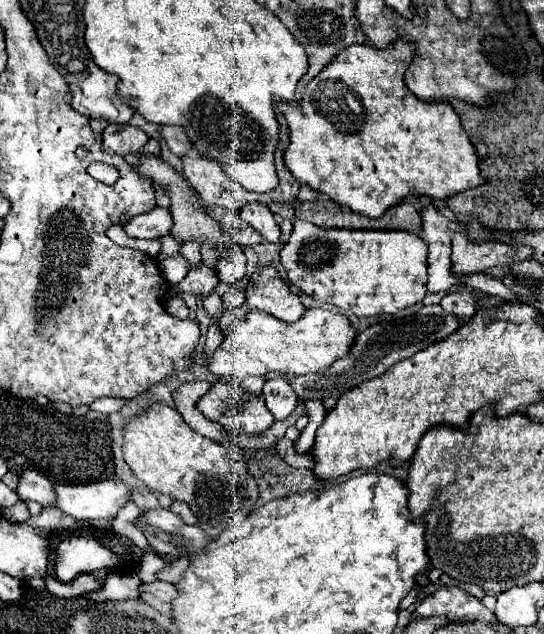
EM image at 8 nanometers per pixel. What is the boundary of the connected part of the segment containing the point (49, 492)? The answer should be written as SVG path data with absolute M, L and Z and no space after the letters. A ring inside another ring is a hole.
M28 468L20 474L16 492L22 500L36 500L42 506L50 506L54 498L52 482L46 476L42 476L38 470L28 470Z

